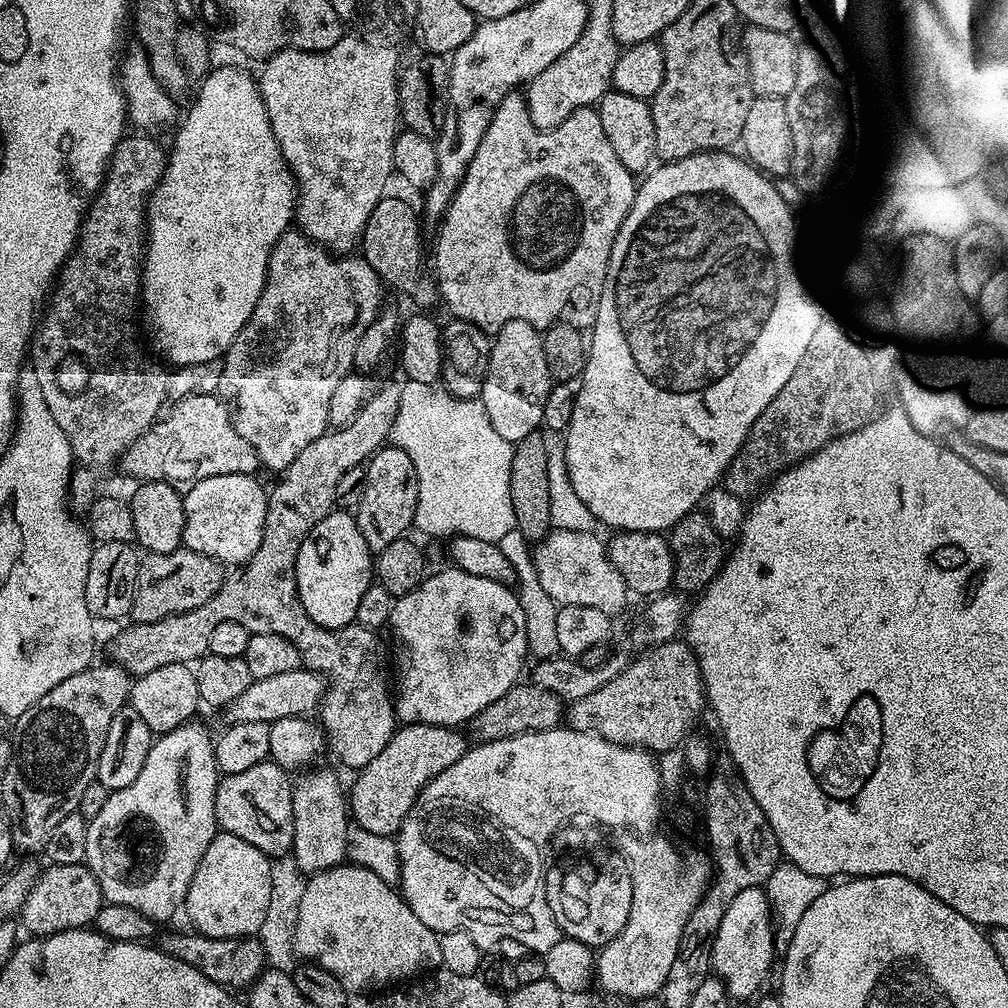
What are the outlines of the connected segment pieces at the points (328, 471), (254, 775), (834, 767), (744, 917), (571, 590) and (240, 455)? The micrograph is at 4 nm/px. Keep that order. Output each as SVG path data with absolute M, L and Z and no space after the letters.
M384 384L380 389L373 391L365 400L362 410L358 410L358 414L354 418L354 422L350 422L350 426L345 428L337 428L329 430L323 436L314 438L314 442L310 442L310 446L306 446L306 450L302 450L302 454L298 454L298 458L294 458L294 462L290 462L290 466L279 473L278 480L280 484L276 484L270 488L268 492L268 509L266 510L266 526L262 534L262 542L258 546L258 550L253 554L251 560L243 565L239 570L225 579L224 585L218 590L218 594L214 594L214 598L210 598L210 602L206 602L202 606L198 606L198 610L190 610L183 612L177 616L170 618L162 618L158 622L150 622L149 624L133 623L132 628L128 628L120 636L120 641L116 644L116 656L114 656L115 663L121 665L125 672L131 674L133 677L145 676L150 674L150 670L158 670L158 666L170 666L171 664L186 664L191 665L193 662L199 661L201 658L209 655L208 643L210 642L210 633L222 622L238 622L242 626L246 626L246 630L250 633L257 632L258 634L282 634L290 642L294 642L294 646L300 655L300 663L303 667L316 672L323 676L325 681L330 682L330 698L325 698L320 701L318 705L318 717L324 723L324 732L328 735L328 744L332 747L332 752L351 770L359 770L365 768L374 758L378 758L378 754L382 754L382 750L386 750L386 742L390 742L390 738L396 733L398 727L398 719L396 711L393 708L393 693L390 691L390 680L388 684L388 668L384 665L384 644L379 640L377 633L370 628L364 628L361 624L355 622L342 626L341 628L323 628L318 626L310 618L310 614L306 614L306 610L302 606L300 597L296 594L296 563L298 562L298 550L302 550L302 542L306 538L306 534L310 534L310 530L314 530L314 526L318 526L318 522L322 522L322 518L326 518L328 513L333 511L336 499L334 498L334 489L337 488L339 480L342 479L342 474L346 474L346 470L351 468L359 468L365 463L378 449L385 447L386 441L392 432L394 418L398 414L398 402L400 401L400 384Z
M271 758L258 762L258 766L250 766L238 774L221 775L216 785L214 810L216 822L221 832L234 834L234 838L242 838L242 842L250 842L250 846L258 846L270 858L277 858L291 853L294 842L294 802L292 801L293 777L289 769L278 766Z
M853 710L840 716L836 724L824 724L824 728L816 728L812 732L810 744L816 744L820 736L836 736L836 756L824 764L824 768L812 768L812 751L804 751L804 768L808 768L808 776L812 776L812 784L816 784L816 792L824 796L824 800L832 800L832 804L856 804L868 784L876 780L876 772L880 772L880 764L884 764L884 744L888 744L888 720L879 710L860 712Z
M763 887L743 888L734 902L726 906L722 923L710 940L710 968L720 977L733 1001L751 1001L767 982L772 959L778 956L773 931L773 910Z
M556 528L535 545L536 553L530 560L538 574L538 582L546 594L558 606L590 606L602 610L602 614L613 618L628 604L630 593L622 574L608 557L605 541L596 537L595 531L575 532Z
M194 394L175 401L163 418L145 430L122 457L122 468L136 482L161 480L191 486L218 474L253 475L261 467L258 454L236 430L234 413L219 395Z

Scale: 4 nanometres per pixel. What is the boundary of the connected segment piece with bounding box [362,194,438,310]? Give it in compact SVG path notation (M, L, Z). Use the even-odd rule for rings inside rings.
M385 194L378 206L374 206L374 214L370 214L364 227L362 255L387 287L389 284L402 295L409 296L420 307L417 309L428 310L432 303L437 303L435 279L431 275L424 276L424 248L420 245L420 226L416 212L406 201Z

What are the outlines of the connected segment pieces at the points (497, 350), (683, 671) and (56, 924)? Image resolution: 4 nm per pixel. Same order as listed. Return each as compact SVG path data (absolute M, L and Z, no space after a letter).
M521 320L506 322L491 341L492 349L483 367L484 381L478 398L490 418L490 426L514 446L543 425L542 409L546 407L546 394L550 394L554 381L546 366L541 329Z
M675 638L668 640L662 644L658 644L647 649L645 656L640 656L636 661L625 663L622 674L618 674L610 682L606 682L606 686L598 686L598 690L594 690L594 694L586 694L586 698L578 698L571 701L566 708L566 724L567 727L573 728L578 732L592 732L596 736L606 738L615 744L627 744L629 748L642 748L653 754L661 754L660 752L668 752L671 748L679 749L681 745L689 739L692 727L700 720L700 715L706 712L706 697L704 695L704 679L700 673L700 663L696 660L696 653L692 651L692 647L683 639Z
M48 864L36 877L30 894L26 894L26 902L20 907L18 916L19 919L24 919L24 924L32 931L29 933L33 937L53 936L66 930L88 928L105 903L102 890L98 886L98 878L94 878L87 864Z

